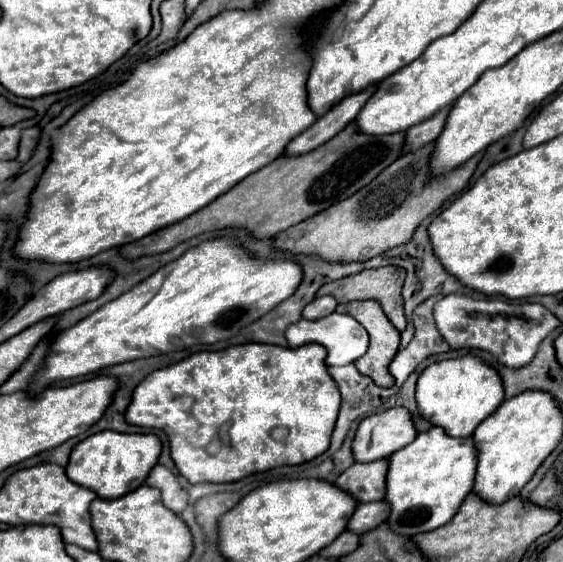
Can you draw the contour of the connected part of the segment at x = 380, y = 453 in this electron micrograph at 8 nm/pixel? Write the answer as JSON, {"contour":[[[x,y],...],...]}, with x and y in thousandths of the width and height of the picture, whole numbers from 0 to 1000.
{"contour":[[[691,726],[641,747],[631,783],[627,811],[634,822],[663,822],[687,815],[741,776],[737,751],[723,726]]]}

